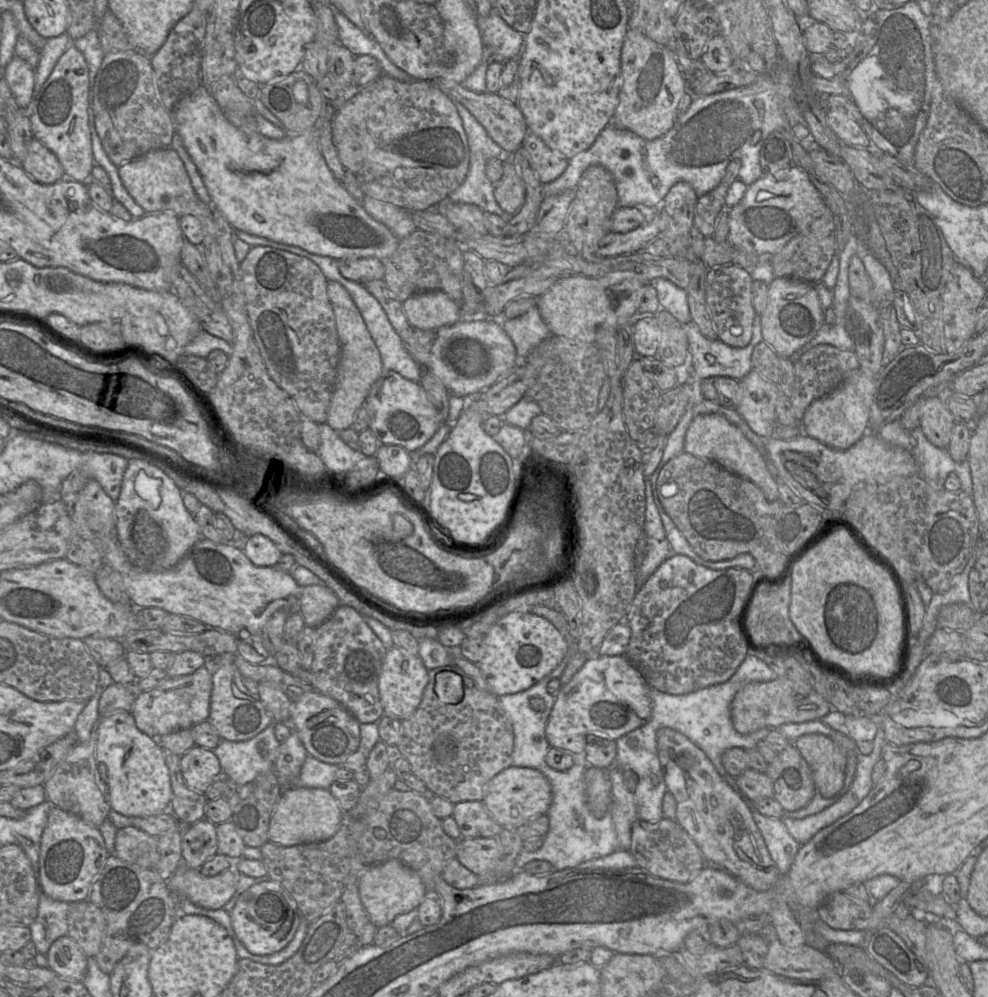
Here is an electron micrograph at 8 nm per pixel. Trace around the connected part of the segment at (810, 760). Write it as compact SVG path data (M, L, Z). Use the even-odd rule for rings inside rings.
M816 733L802 735L793 743L811 769L817 792L824 798L839 793L847 765L843 750L828 736Z

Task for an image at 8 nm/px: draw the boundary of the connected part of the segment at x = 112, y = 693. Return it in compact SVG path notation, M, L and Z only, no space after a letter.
M136 682L128 684L113 683L104 689L98 705L100 717L117 710L131 712L142 690Z

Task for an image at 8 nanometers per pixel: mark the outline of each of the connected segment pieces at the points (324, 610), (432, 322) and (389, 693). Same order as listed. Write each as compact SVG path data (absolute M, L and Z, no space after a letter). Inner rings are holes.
M326 585L301 587L298 611L307 626L317 628L339 605L339 599Z
M441 291L416 293L402 306L409 324L419 330L433 330L462 320L459 304Z
M395 646L387 649L378 679L379 697L386 716L405 720L419 706L428 684L428 670L418 655L412 655Z

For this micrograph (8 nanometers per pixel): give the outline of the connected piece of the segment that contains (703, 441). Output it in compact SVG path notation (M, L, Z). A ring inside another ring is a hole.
M711 413L693 418L685 435L684 452L700 459L713 460L727 471L752 481L762 490L769 502L779 500L776 481L769 472L762 455L742 431L723 415Z

